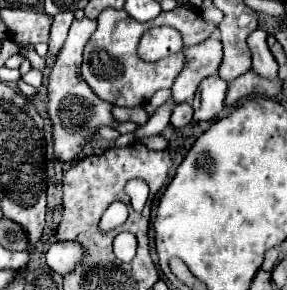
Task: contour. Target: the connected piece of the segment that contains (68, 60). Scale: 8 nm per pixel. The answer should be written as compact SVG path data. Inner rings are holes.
M81 18L81 20L73 20L71 28L69 28L69 36L59 52L59 56L55 58L55 64L51 68L51 76L49 76L49 86L47 86L47 94L49 94L49 118L53 122L53 138L55 138L55 156L61 162L69 162L73 160L73 156L77 156L83 146L91 140L91 136L95 134L95 130L101 124L113 126L119 134L127 134L137 130L135 122L123 122L117 124L111 114L109 114L109 104L101 98L95 96L95 92L87 86L87 82L83 82L81 74L79 74L79 66L81 66L81 54L83 48L87 44L87 40L91 38L91 34L97 28L97 20L91 18Z

